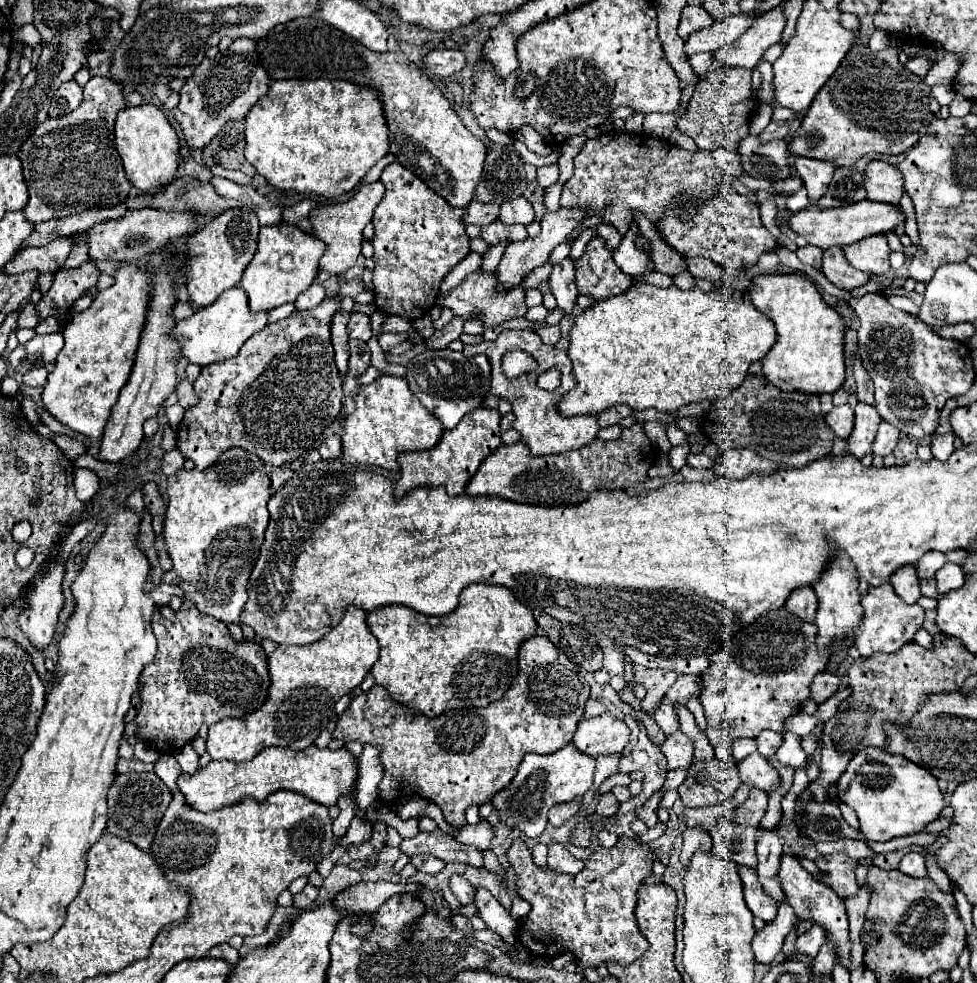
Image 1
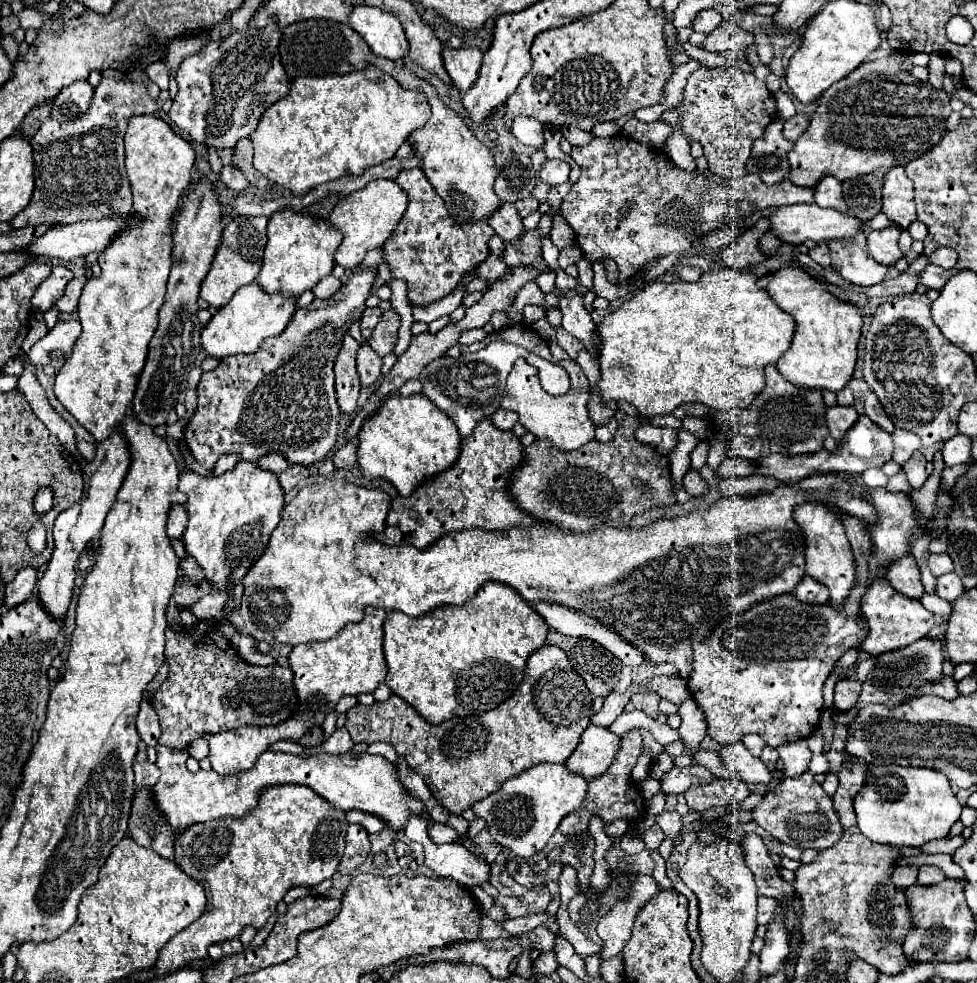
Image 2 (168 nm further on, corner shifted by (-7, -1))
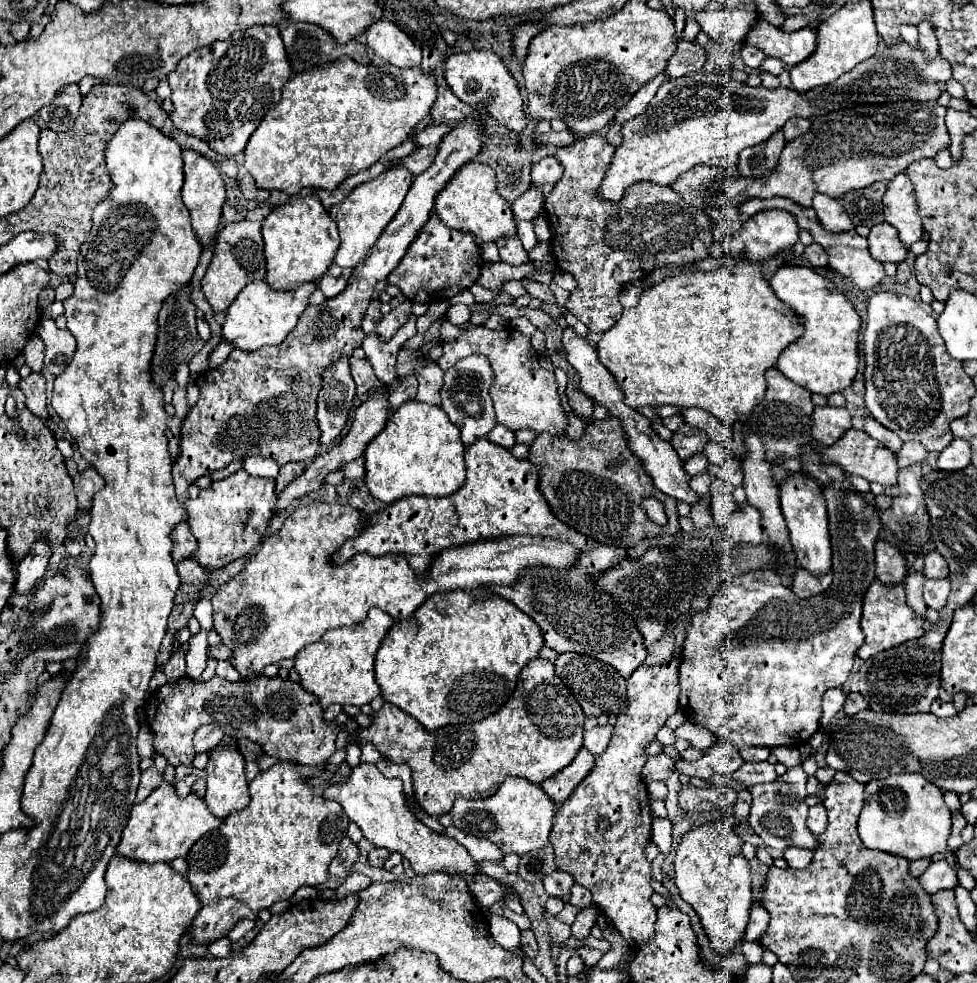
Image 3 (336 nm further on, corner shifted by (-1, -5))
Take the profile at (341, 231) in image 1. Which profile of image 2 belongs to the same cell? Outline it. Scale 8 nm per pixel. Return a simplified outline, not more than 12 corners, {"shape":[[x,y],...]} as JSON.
{"shape":[[393,180],[341,198],[329,222],[343,234],[335,262],[361,264],[409,200]]}

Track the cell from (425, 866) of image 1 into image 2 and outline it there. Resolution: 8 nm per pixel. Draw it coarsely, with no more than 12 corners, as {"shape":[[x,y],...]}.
{"shape":[[429,836],[425,866],[463,886],[489,880],[489,864],[461,844],[435,844]]}

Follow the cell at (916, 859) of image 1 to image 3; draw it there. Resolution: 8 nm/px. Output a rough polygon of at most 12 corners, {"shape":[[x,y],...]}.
{"shape":[[945,860],[931,862],[919,882],[929,894],[959,884]]}

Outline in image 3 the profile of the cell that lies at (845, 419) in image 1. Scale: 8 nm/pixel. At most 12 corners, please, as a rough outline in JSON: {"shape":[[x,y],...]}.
{"shape":[[847,408],[813,410],[811,436],[835,444],[851,428]]}

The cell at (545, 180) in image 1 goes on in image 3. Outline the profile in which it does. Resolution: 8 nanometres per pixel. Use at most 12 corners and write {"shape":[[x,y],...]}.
{"shape":[[553,156],[533,164],[531,182],[555,184],[563,166]]}

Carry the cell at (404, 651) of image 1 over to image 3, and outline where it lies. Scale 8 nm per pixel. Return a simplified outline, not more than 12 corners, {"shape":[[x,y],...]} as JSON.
{"shape":[[485,590],[429,596],[375,656],[385,702],[431,732],[477,722],[539,626]]}

